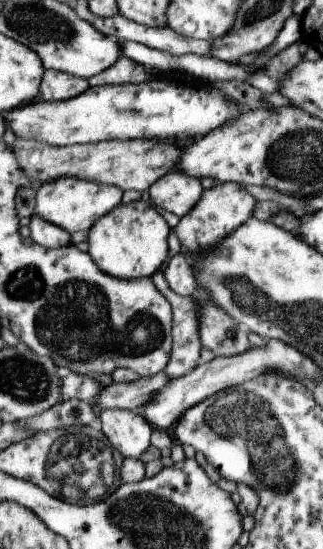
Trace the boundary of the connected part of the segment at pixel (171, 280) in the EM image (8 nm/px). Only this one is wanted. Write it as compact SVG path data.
M175 248L168 259L164 270L164 276L170 288L180 296L193 296L198 290L192 268L186 260L185 253Z

